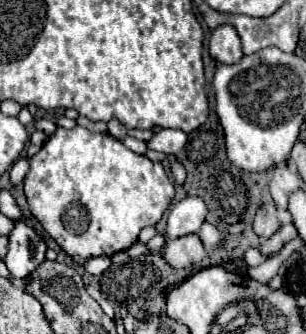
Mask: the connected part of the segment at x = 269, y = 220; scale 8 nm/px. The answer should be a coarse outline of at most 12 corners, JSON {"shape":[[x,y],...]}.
{"shape":[[275,205],[257,209],[253,231],[269,239],[281,227]]}

